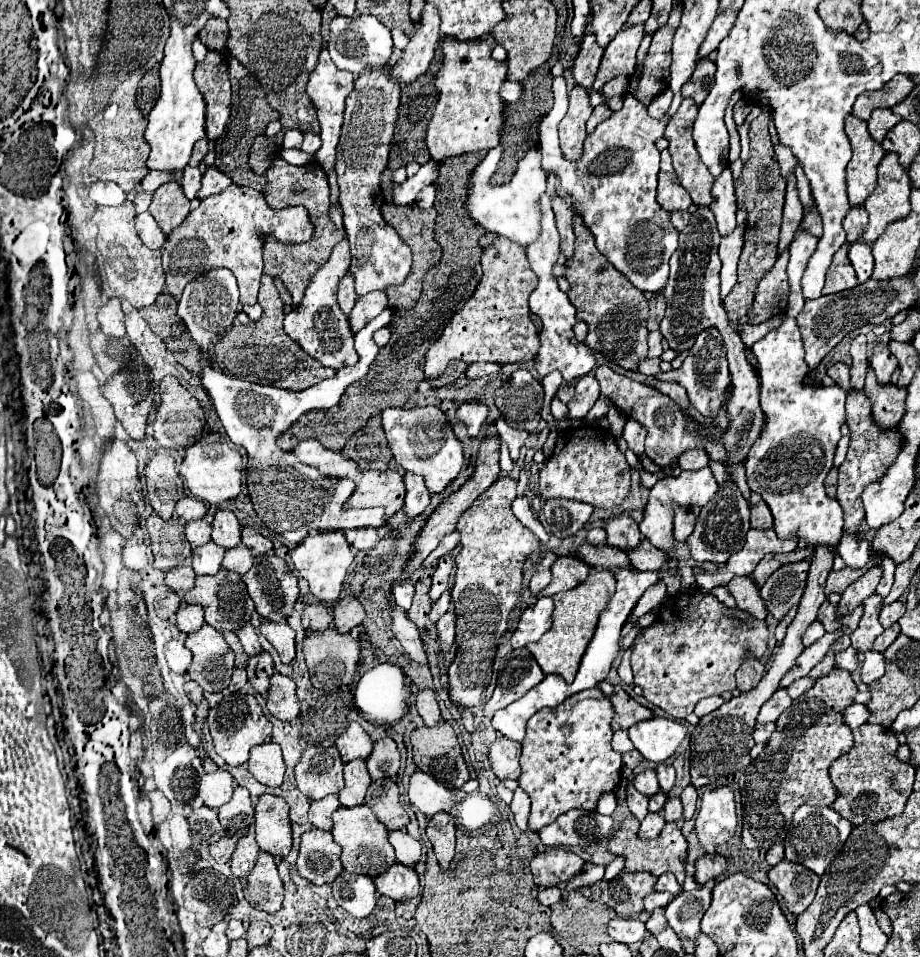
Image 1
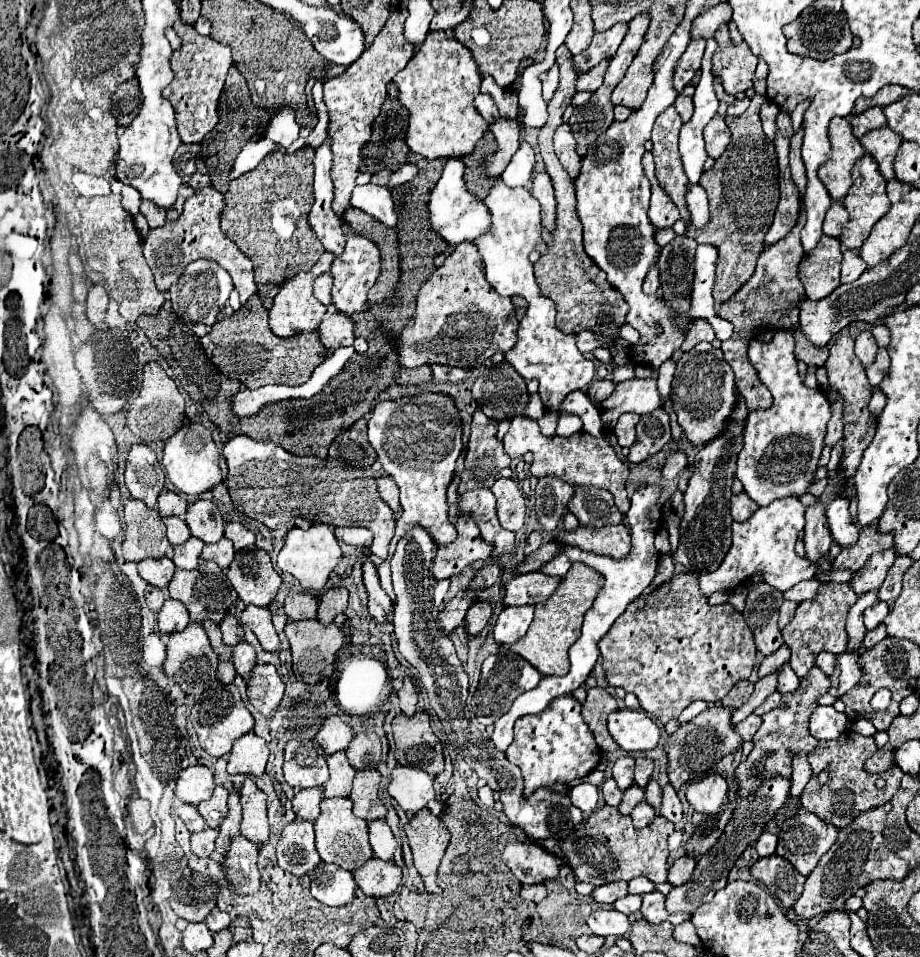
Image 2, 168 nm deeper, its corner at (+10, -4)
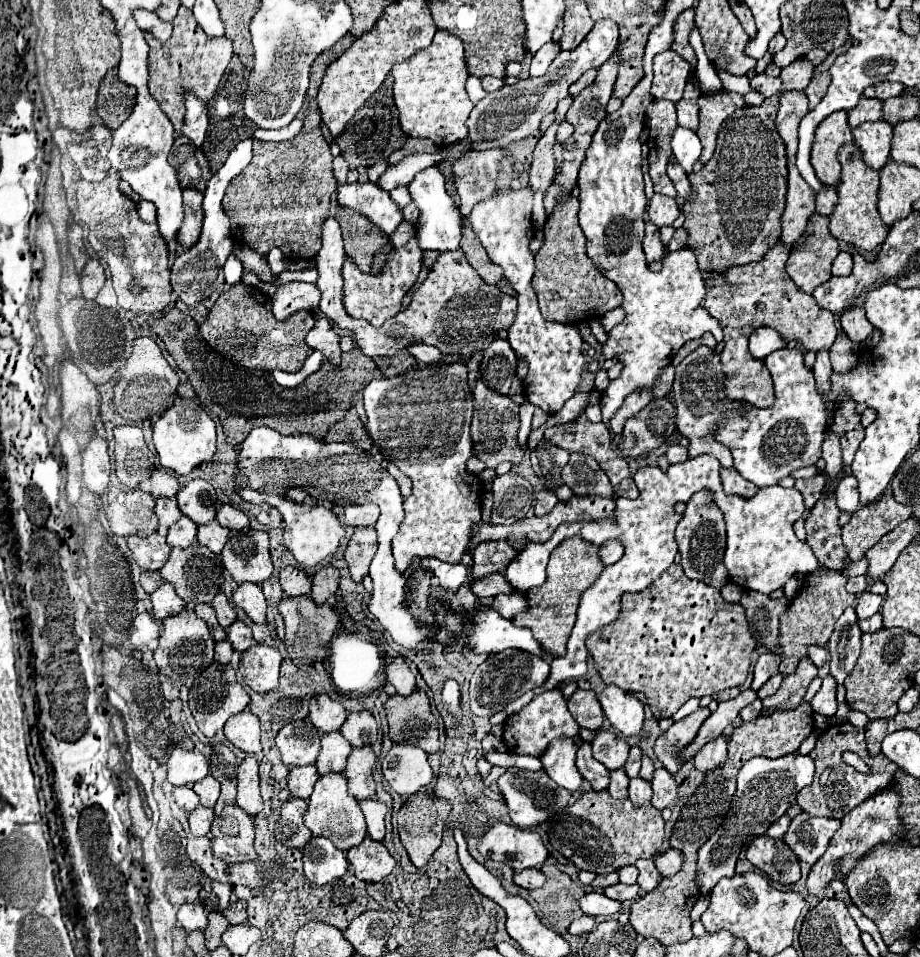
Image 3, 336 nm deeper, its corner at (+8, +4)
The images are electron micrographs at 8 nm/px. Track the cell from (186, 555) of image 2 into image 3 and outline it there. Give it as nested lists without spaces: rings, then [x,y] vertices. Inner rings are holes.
[[[182,515],[170,529],[168,529],[168,535],[166,535],[168,543],[172,547],[190,547],[194,541],[196,541],[196,525],[186,517]]]

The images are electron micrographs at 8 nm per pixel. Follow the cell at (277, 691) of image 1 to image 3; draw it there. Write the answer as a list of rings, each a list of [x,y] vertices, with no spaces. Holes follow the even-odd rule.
[[[254,643],[252,647],[248,647],[248,651],[242,653],[238,671],[250,689],[266,693],[278,687],[280,663],[282,655],[278,649],[268,647],[266,643]]]

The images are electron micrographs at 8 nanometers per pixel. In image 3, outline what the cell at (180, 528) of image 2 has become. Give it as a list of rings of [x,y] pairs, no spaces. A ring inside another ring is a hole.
[[[156,497],[156,505],[154,505],[154,513],[158,517],[158,525],[162,529],[168,529],[172,523],[176,523],[180,519],[180,511],[174,499],[168,497]]]

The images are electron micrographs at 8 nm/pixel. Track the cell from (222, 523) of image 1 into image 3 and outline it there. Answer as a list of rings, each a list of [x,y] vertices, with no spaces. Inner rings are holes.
[[[192,479],[180,485],[180,491],[176,493],[176,501],[180,511],[188,515],[196,525],[210,523],[216,517],[218,507],[222,505],[218,501],[214,487],[204,479]]]

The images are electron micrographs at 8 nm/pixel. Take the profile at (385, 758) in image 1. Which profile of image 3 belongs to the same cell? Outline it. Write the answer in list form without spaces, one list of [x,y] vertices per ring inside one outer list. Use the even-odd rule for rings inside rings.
[[[354,711],[348,713],[340,733],[352,747],[370,747],[378,737],[378,723],[370,711]]]

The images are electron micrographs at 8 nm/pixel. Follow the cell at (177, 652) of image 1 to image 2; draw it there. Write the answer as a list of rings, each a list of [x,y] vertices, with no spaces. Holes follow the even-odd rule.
[[[158,635],[148,637],[146,645],[144,645],[144,651],[142,651],[142,657],[144,657],[144,661],[148,665],[162,667],[164,659],[166,659],[166,645],[164,645],[164,641]]]

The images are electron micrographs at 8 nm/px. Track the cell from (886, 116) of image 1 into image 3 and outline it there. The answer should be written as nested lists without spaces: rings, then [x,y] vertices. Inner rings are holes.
[[[862,97],[858,105],[848,113],[848,125],[854,129],[866,121],[878,121],[882,119],[882,101],[878,99],[866,99]]]

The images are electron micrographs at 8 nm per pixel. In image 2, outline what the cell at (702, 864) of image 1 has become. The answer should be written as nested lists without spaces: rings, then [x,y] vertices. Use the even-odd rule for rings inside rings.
[[[684,855],[680,859],[674,861],[674,865],[670,867],[668,871],[668,881],[672,885],[682,885],[690,879],[690,875],[694,873],[694,867],[696,867],[696,859],[692,855]]]

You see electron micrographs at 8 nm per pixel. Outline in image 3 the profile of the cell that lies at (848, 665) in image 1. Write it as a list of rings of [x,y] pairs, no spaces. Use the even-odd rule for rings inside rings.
[[[816,645],[808,647],[808,659],[810,659],[816,667],[822,667],[824,661],[826,661],[826,657],[828,657],[828,651],[826,651],[824,647],[816,647]]]

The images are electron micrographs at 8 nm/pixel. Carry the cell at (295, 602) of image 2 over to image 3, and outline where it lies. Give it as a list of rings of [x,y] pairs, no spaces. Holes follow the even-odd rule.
[[[282,567],[280,571],[280,585],[286,593],[286,597],[296,597],[296,595],[308,595],[310,593],[310,577],[296,567]]]

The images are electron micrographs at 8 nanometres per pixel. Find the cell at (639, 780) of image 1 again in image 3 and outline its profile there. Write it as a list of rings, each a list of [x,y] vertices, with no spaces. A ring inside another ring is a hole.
[[[598,729],[594,731],[594,739],[590,741],[590,745],[594,759],[598,759],[606,769],[612,771],[624,767],[630,745],[622,737],[610,733],[608,729]]]

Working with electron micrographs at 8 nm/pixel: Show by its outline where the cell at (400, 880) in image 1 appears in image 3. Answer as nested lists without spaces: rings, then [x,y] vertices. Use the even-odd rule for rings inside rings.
[[[368,835],[360,845],[350,847],[346,857],[354,867],[356,877],[368,883],[382,881],[396,867],[396,859],[388,853],[384,843],[376,843],[374,839],[368,839]]]

